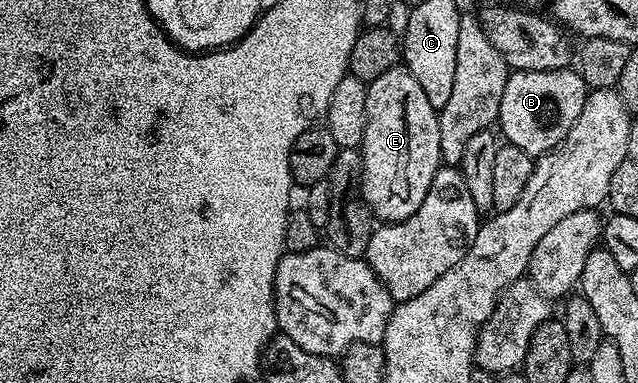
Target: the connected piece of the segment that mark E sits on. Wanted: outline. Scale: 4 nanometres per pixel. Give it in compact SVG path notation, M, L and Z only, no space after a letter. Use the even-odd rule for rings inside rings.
M396 66L385 70L381 78L367 84L365 98L365 134L361 145L363 157L363 175L361 177L361 200L371 210L376 221L396 224L399 220L409 218L425 202L431 183L439 173L443 155L441 154L441 134L439 133L439 113L429 106L425 90L413 78L406 66Z

